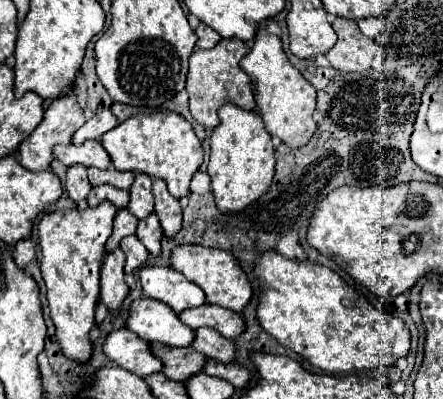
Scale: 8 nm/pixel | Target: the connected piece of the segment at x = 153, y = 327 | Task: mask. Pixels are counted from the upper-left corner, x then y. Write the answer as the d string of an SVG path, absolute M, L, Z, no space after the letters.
M139 298L131 302L127 328L149 342L163 342L169 346L189 346L193 330L179 322L179 316L163 302Z

